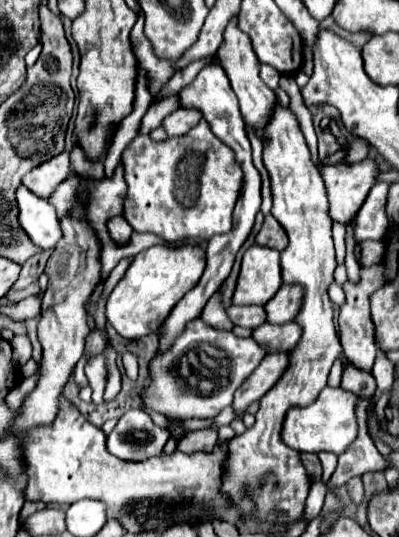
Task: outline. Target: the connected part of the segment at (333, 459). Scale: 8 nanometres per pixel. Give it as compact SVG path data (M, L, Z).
M321 452L317 455L323 467L322 479L324 482L328 482L336 469L338 458L335 454L329 452Z

